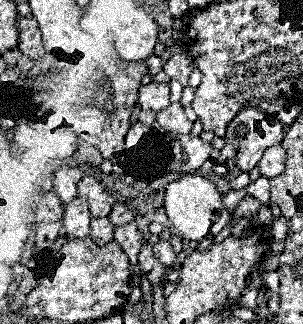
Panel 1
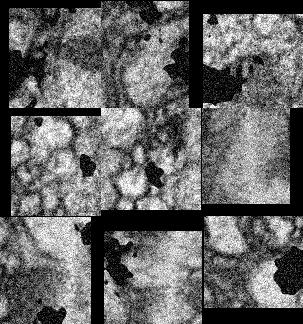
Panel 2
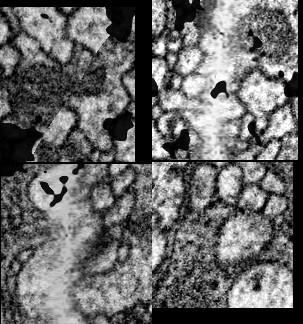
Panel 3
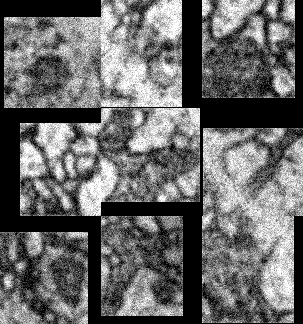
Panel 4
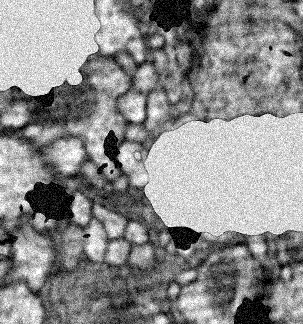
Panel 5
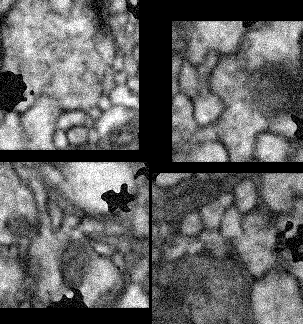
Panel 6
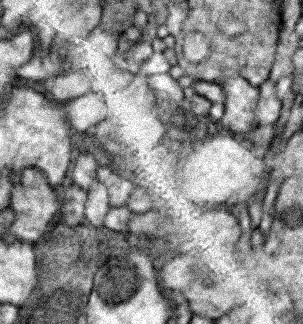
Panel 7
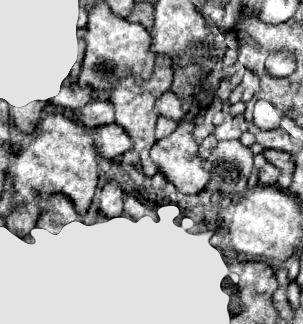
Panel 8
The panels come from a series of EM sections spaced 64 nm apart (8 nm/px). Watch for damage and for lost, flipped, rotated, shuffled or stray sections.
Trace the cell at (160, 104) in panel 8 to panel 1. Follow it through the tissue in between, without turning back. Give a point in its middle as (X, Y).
(156, 96)

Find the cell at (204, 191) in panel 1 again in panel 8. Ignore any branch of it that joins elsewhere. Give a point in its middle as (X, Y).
(270, 224)

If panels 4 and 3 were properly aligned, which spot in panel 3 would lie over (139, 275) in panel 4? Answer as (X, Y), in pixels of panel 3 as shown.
(279, 260)

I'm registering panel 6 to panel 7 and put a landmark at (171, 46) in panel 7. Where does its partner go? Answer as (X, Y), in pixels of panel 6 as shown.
(108, 78)

